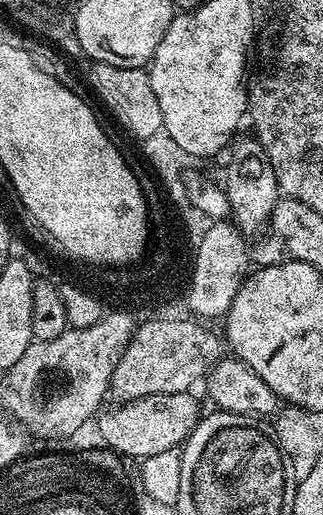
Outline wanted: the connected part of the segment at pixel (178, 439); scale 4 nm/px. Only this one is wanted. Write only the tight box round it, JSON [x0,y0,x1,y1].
[98,392,202,460]

